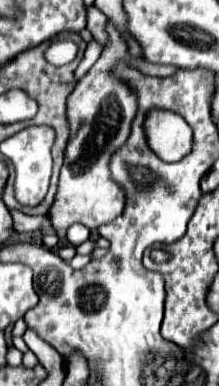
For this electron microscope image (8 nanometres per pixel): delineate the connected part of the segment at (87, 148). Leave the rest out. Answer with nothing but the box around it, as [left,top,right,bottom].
[48,23,178,241]

